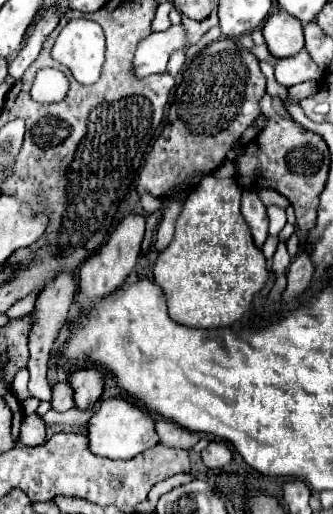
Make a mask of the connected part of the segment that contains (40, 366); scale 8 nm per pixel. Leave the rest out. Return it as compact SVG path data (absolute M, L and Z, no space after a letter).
M60 271L54 279L48 281L48 285L40 291L38 295L38 301L36 301L36 307L34 311L30 313L30 319L32 319L32 327L30 327L30 333L28 333L28 347L30 347L30 359L28 359L28 365L26 369L30 371L30 383L28 383L28 389L30 389L30 397L36 397L36 399L42 399L42 401L50 401L50 395L52 395L52 389L48 387L48 381L46 381L46 365L48 365L48 359L50 359L50 351L52 351L52 343L60 331L60 327L64 325L66 321L66 315L68 315L68 309L72 305L72 299L74 299L74 291L76 291L76 281L70 273L66 271Z

